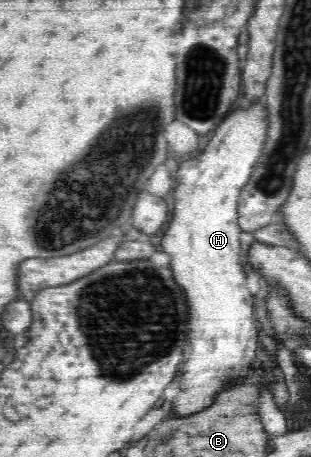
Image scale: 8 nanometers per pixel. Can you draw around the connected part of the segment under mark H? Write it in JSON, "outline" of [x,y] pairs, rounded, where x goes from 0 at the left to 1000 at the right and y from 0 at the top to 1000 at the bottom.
{"outline":[[[839,221],[810,223],[797,236],[765,236],[743,245],[704,278],[656,328],[624,348],[582,354],[559,374],[556,429],[559,466],[540,488],[540,501],[518,527],[524,554],[543,565],[543,582],[566,617],[598,637],[611,667],[611,755],[617,777],[598,794],[598,821],[585,829],[585,860],[553,877],[559,899],[579,910],[617,908],[650,899],[685,880],[691,864],[759,829],[797,821],[804,799],[817,794],[817,772],[830,755],[830,720],[817,696],[814,646],[797,635],[791,595],[781,591],[778,536],[772,534],[772,490],[765,490],[765,435],[781,411],[817,379],[817,365],[849,330],[862,247]]]}

